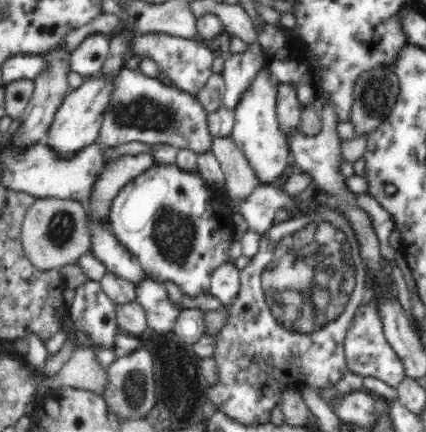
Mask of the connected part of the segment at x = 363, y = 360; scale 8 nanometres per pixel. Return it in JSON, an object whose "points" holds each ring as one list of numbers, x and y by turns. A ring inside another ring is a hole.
{"points":[[371,301,360,307,354,315,351,327,346,334,344,341,345,360,347,360,347,371,359,374,363,377,377,377,397,389,402,379,407,377,406,368,400,356,390,343,386,340,386,333,381,321,381,301,379,305,379,315,377,315,377,305]]}

